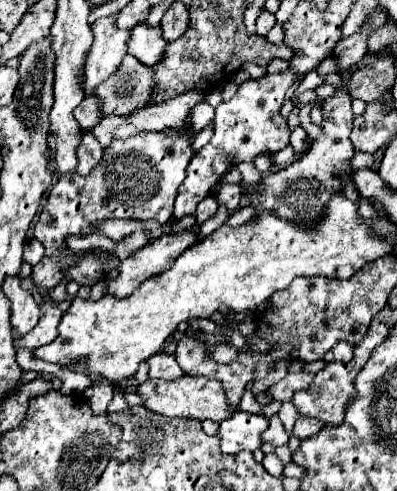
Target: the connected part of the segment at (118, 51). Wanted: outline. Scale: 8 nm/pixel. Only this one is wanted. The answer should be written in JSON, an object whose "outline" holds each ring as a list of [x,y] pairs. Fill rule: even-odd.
{"outline":[[[114,16],[96,20],[90,30],[94,34],[92,52],[88,56],[88,64],[84,68],[84,92],[92,96],[96,86],[110,78],[122,64],[122,58],[128,54],[128,30],[116,30],[112,24]]]}

